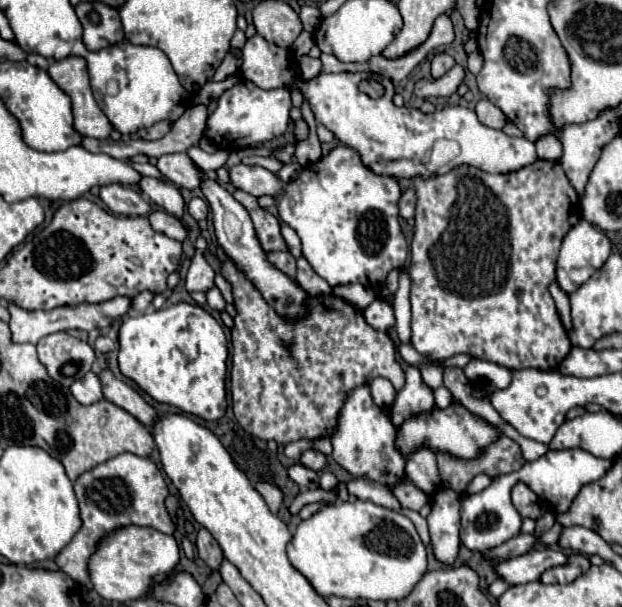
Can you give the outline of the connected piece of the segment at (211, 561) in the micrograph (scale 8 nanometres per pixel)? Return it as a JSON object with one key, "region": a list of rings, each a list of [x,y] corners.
{"region":[[[201,527],[199,533],[197,533],[197,553],[199,557],[211,567],[211,569],[219,569],[221,567],[221,561],[223,561],[223,551],[219,547],[219,543],[211,537],[211,533]]]}

